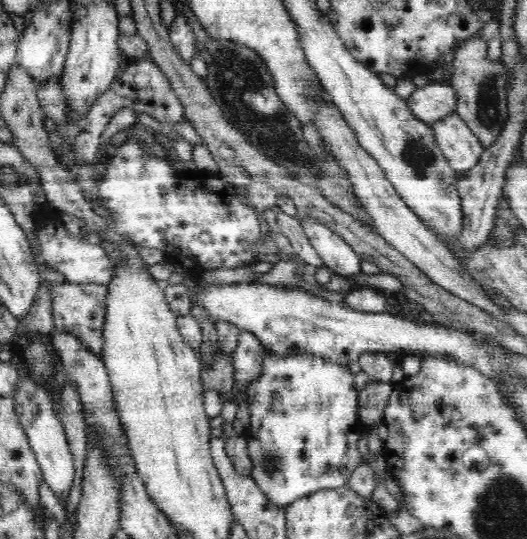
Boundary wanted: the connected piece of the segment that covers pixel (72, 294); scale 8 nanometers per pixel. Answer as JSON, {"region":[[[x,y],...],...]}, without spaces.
{"region":[[[47,282],[47,287],[49,287],[49,296],[53,297],[51,303],[53,303],[53,320],[56,329],[75,335],[87,350],[100,356],[105,324],[105,304],[107,304],[107,285],[69,282],[55,285]]]}

